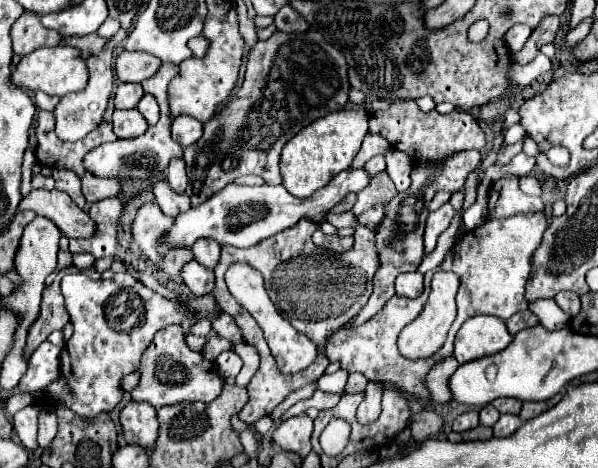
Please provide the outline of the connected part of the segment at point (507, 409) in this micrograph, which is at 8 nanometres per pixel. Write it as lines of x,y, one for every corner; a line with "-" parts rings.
495,399
495,401
491,401
491,405
499,411
499,413
515,413
515,415
519,415
519,411
521,411
521,401
519,399

